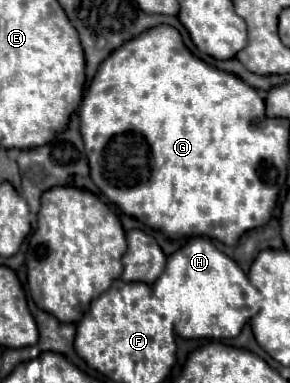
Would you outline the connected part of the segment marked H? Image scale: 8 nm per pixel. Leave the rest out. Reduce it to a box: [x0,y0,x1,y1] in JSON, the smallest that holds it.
[145,237,261,339]

